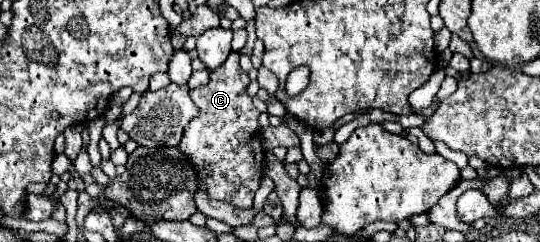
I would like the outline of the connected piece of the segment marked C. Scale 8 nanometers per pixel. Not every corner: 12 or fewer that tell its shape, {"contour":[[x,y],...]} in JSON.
{"contour":[[240,53],[190,91],[180,149],[214,199],[250,209],[258,111]]}

